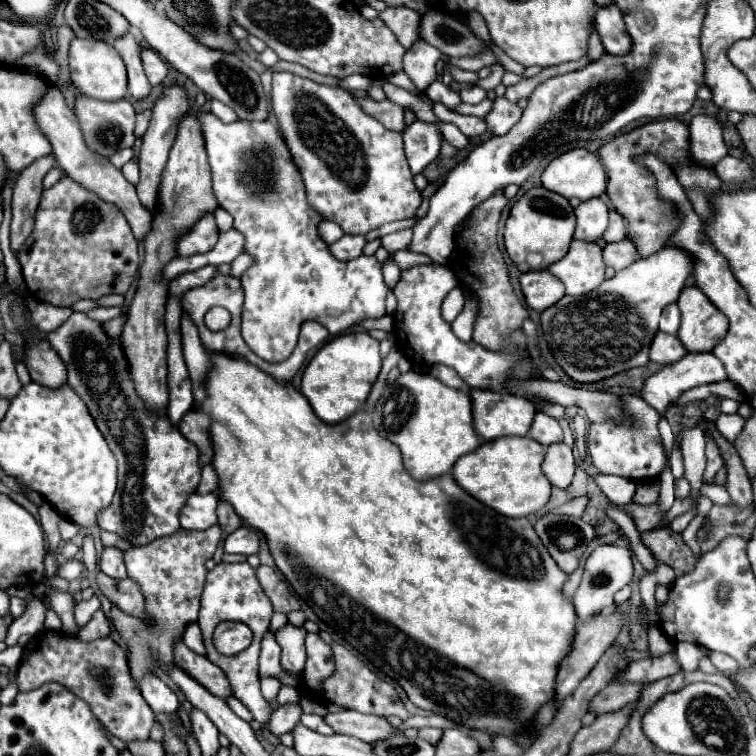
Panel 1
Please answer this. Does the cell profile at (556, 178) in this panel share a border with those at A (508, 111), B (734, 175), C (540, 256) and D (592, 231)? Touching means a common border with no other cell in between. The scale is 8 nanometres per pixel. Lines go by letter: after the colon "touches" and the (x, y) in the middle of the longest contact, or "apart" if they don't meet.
A: apart
B: apart
C: touches (553, 191)
D: touches (592, 197)

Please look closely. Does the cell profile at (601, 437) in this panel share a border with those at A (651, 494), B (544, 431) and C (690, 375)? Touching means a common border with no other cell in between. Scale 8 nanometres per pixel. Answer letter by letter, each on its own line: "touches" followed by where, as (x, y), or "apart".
A: touches (647, 478)
B: apart
C: touches (652, 407)

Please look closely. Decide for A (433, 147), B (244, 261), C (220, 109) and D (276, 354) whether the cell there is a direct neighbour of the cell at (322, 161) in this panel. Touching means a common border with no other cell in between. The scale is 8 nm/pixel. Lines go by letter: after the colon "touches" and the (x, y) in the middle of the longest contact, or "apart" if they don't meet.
A: touches (405, 155)
B: apart
C: apart
D: touches (300, 175)

